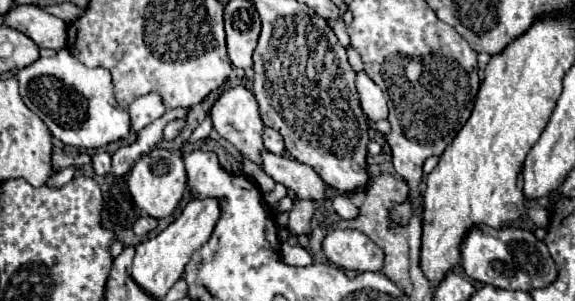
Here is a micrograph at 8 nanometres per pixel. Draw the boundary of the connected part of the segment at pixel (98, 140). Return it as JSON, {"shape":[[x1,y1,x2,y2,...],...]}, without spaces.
{"shape":[[59,50,55,56,39,58,17,72,19,92,25,106,35,112,49,128,53,138,75,148,105,148,111,142,125,140,131,132,131,118,121,108,113,94,113,80,107,68,87,68,77,62,69,50]]}

